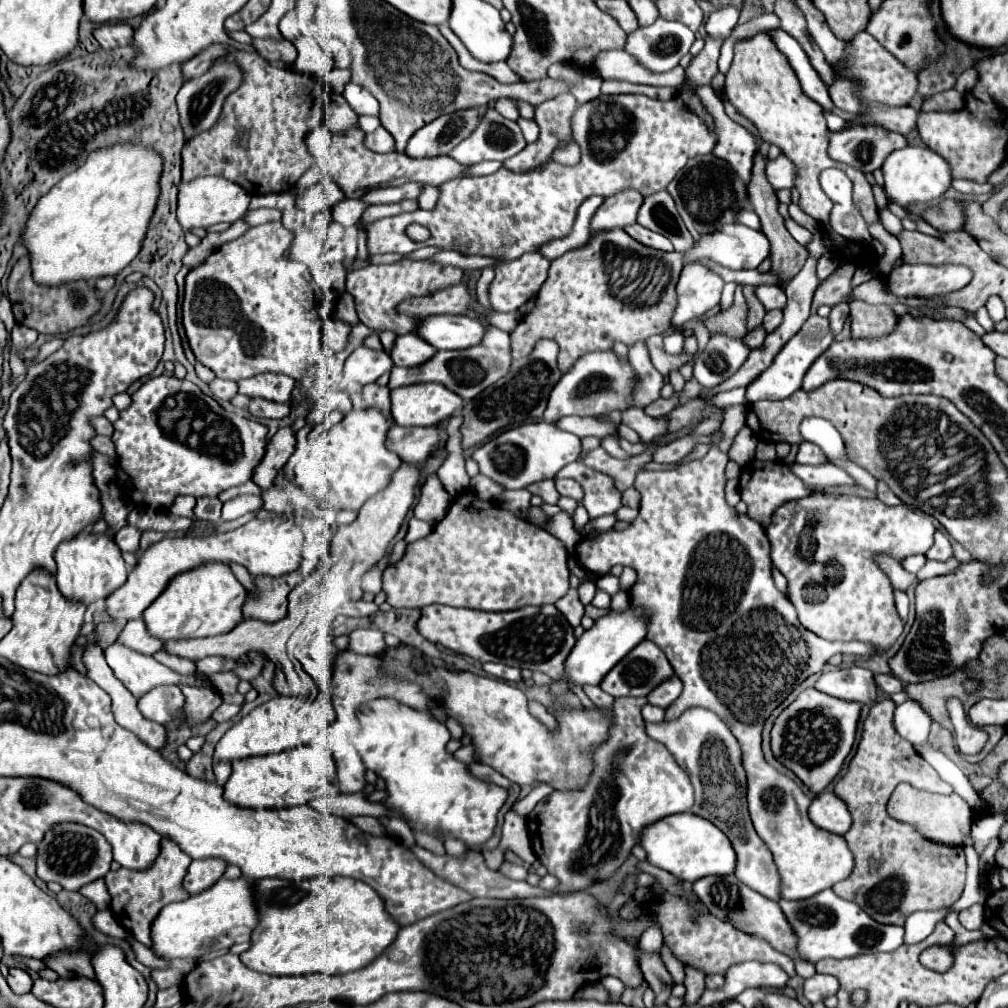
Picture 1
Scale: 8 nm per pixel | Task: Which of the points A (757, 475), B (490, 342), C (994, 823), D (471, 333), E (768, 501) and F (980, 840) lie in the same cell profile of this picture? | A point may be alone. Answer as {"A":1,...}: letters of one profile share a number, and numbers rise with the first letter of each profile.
{"A":1,"B":2,"C":3,"D":4,"E":1,"F":3}

